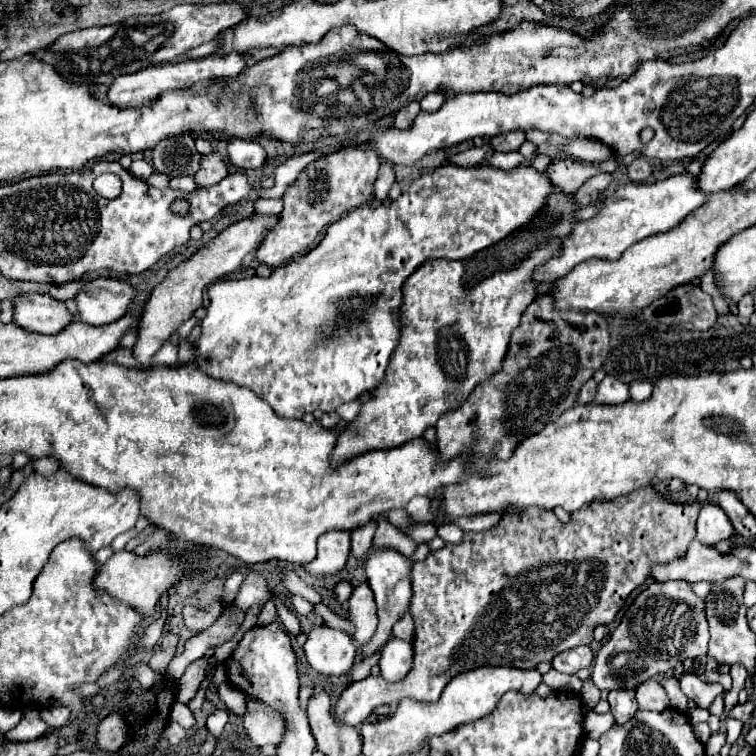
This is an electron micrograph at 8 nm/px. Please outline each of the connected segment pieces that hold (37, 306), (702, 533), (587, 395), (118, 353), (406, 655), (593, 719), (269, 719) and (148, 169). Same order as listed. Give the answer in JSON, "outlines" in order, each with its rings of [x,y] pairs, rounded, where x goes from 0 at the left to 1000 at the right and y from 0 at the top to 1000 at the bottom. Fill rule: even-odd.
{"outlines":[[[[29,389],[19,394],[19,402],[19,426],[40,439],[74,442],[98,423],[98,415],[90,413],[87,402],[66,389]]],[[[937,664],[926,672],[921,701],[923,701],[921,714],[926,714],[934,722],[971,709],[971,696],[963,680],[955,672],[950,672],[950,667],[937,667]]],[[[780,500],[778,505],[772,505],[770,508],[770,513],[767,513],[767,519],[765,519],[765,534],[778,534],[778,532],[783,532],[783,526],[786,526],[786,521],[788,521],[788,505]]],[[[156,458],[151,466],[140,468],[135,476],[151,479],[151,481],[159,481],[159,484],[169,484],[169,487],[177,487],[177,484],[180,484],[180,476],[177,476],[177,471],[175,471],[175,463],[159,460],[159,458]]],[[[519,841],[516,849],[511,849],[511,854],[505,857],[503,865],[503,889],[508,894],[508,899],[513,902],[526,902],[532,899],[542,884],[545,884],[545,852]]],[[[780,939],[775,944],[775,955],[772,955],[772,963],[775,963],[775,974],[783,976],[783,979],[791,979],[799,968],[804,968],[807,963],[812,960],[812,950],[807,942],[802,944],[788,944],[786,939]]],[[[328,926],[328,942],[323,947],[323,966],[333,984],[352,987],[352,984],[368,984],[376,974],[376,952],[373,947],[360,939],[357,934]]],[[[177,212],[175,220],[169,222],[169,228],[185,238],[193,238],[201,230],[201,220],[193,212]]]]}

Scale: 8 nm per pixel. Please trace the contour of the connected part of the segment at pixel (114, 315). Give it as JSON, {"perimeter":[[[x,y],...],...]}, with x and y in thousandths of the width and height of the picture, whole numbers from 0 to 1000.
{"perimeter":[[[124,368],[101,392],[103,421],[122,431],[146,429],[169,413],[177,392],[177,378],[164,370]]]}

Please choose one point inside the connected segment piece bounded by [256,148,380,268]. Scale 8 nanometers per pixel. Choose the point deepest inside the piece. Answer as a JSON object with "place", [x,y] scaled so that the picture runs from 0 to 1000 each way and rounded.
{"place":[431,250]}

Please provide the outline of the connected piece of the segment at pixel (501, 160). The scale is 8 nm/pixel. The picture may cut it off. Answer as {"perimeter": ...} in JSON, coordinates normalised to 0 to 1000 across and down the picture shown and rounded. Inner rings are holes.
{"perimeter":[[[653,201],[646,220],[653,220],[653,222],[661,222],[661,225],[677,225],[677,222],[685,222],[690,220],[693,214],[693,206],[688,201]]]}

